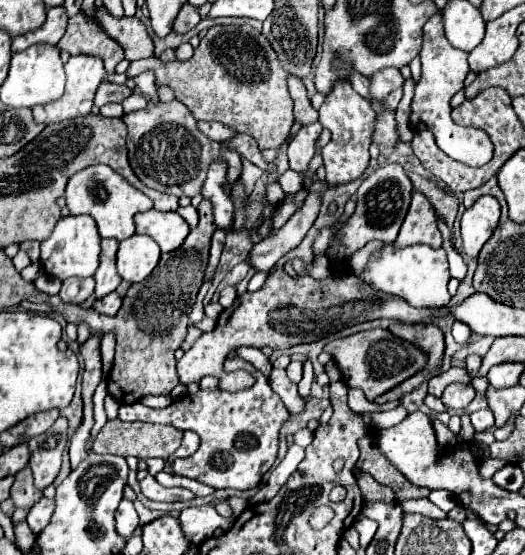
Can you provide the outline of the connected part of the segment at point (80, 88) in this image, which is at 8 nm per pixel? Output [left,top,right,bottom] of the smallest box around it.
[34,55,126,123]

